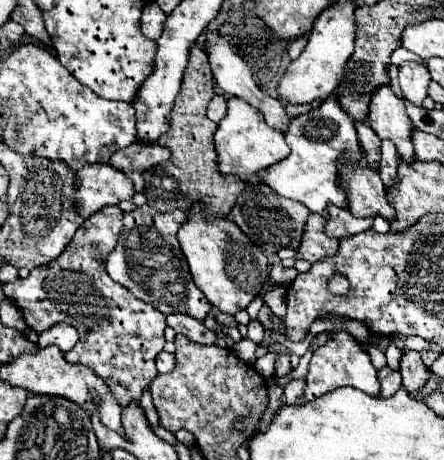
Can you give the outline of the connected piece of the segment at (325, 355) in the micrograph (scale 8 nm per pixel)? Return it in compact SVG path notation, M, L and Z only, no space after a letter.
M346 329L334 331L330 335L330 339L322 347L318 347L318 351L312 355L306 383L308 385L304 389L304 397L308 401L312 401L312 399L316 399L332 389L346 387L346 385L354 385L356 389L364 391L366 395L374 395L374 397L378 397L378 391L380 391L378 375L376 375L376 369L370 361L370 355L362 347L362 343L358 339L354 339Z

